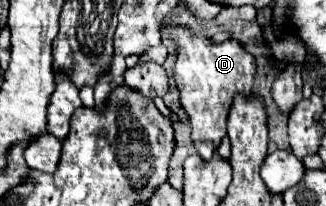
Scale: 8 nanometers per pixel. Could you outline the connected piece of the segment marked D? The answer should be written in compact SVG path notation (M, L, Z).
M181 26L163 28L161 32L169 34L179 46L173 78L181 94L181 106L185 108L191 122L191 140L199 156L203 160L211 160L213 152L227 136L227 116L235 94L251 96L257 68L255 58L237 40L225 40L221 44L215 44L209 38L197 36Z

